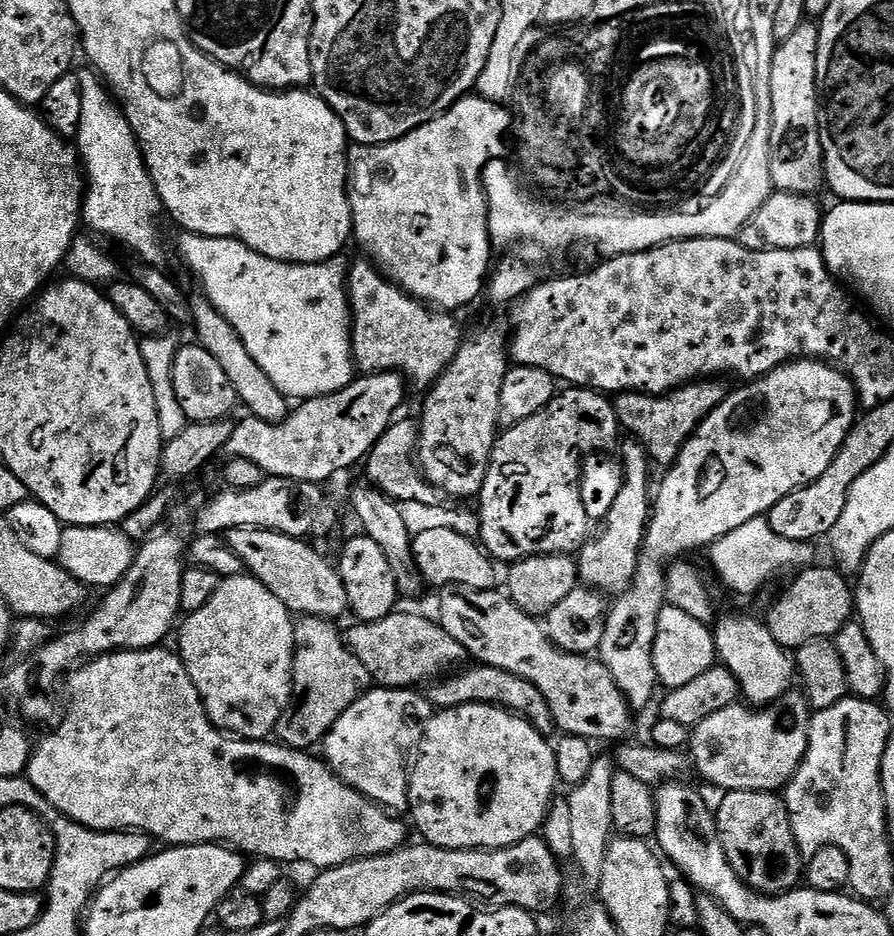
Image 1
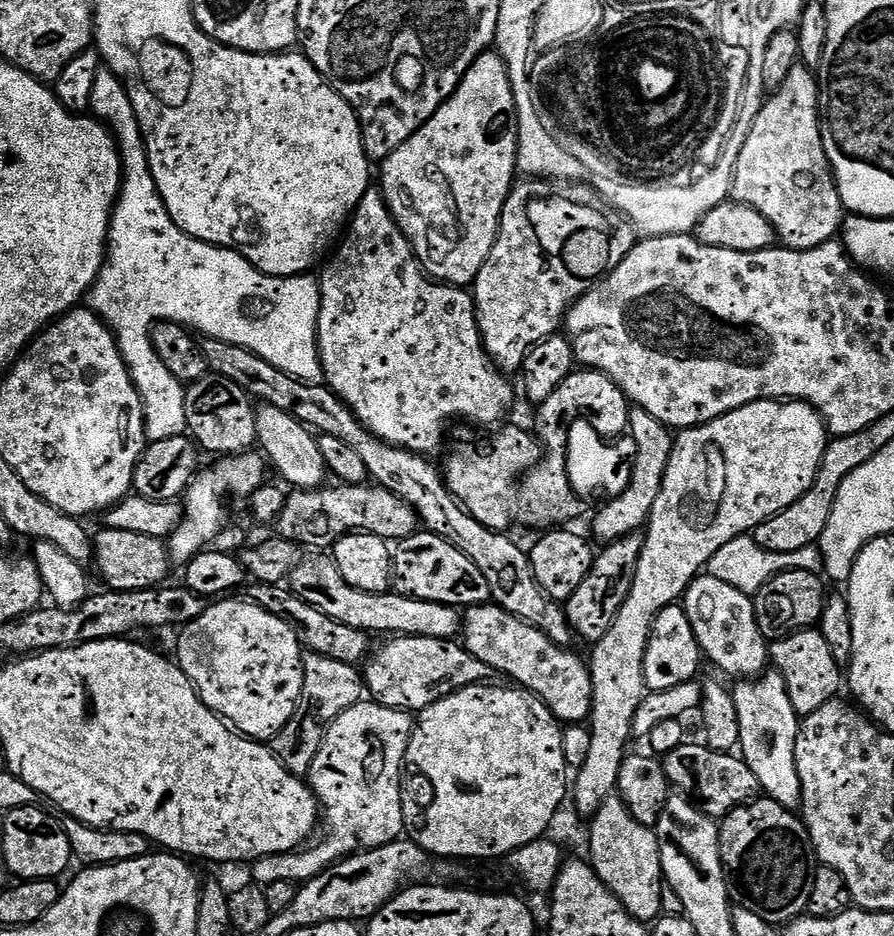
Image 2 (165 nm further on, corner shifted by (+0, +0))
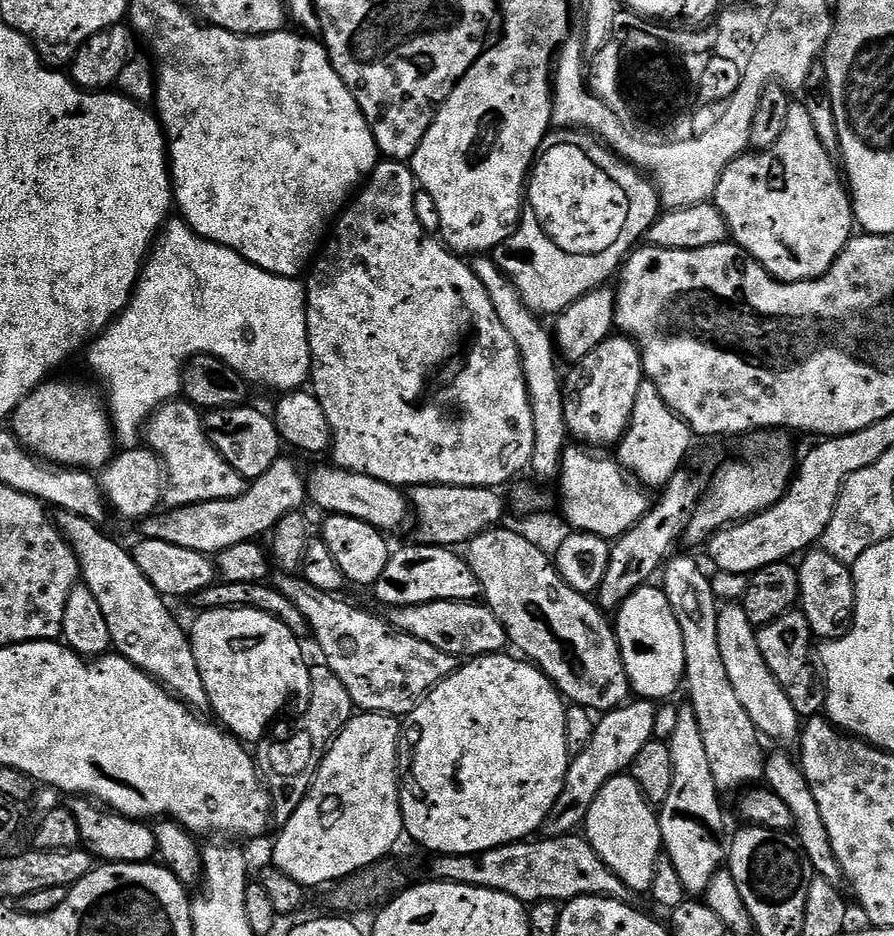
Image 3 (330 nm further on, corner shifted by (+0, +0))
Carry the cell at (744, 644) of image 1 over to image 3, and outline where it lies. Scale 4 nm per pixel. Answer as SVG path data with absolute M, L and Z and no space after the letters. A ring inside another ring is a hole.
M776 751L780 752L774 753L773 756L771 753L764 762L764 780L767 787L771 788L774 794L778 794L778 798L782 798L782 802L786 802L786 806L790 809L794 835L800 841L813 873L826 878L826 882L839 885L844 880L844 871L830 846L830 834L826 834L826 822L822 822L822 813L818 810L818 802L814 802L814 794L806 782L804 770L799 763L794 762L793 757L791 760L784 753L787 751Z

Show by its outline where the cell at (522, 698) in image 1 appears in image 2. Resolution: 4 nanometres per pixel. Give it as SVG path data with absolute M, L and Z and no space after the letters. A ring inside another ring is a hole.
M398 636L389 641L389 644L382 645L377 652L375 649L362 668L367 695L375 703L387 708L419 714L422 710L434 706L434 702L454 694L458 690L475 684L486 684L493 679L492 668L486 666L486 662L481 662L479 658L474 658L474 654L470 654L470 650L465 648L459 639L439 640L425 636Z

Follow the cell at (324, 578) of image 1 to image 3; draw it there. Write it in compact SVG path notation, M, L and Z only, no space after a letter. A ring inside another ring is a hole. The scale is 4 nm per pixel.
M439 600L393 608L390 612L390 624L395 631L404 632L422 642L430 642L434 650L442 650L457 658L494 656L503 653L510 644L507 628L483 602Z

